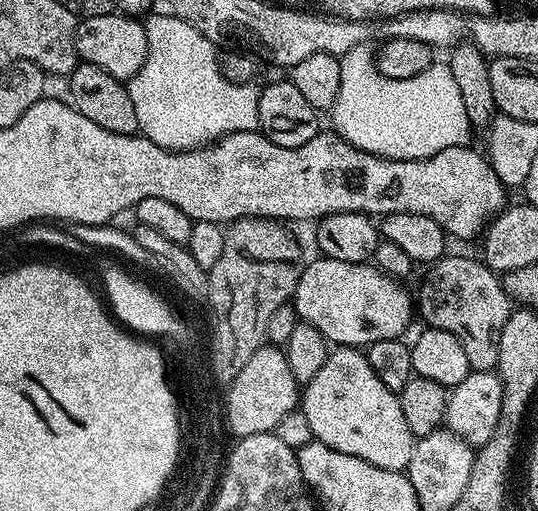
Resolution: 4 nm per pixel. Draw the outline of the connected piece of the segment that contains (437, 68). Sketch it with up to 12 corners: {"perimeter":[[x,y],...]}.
{"perimeter":[[372,44],[339,60],[332,128],[392,161],[470,144],[448,64],[387,79]]}

